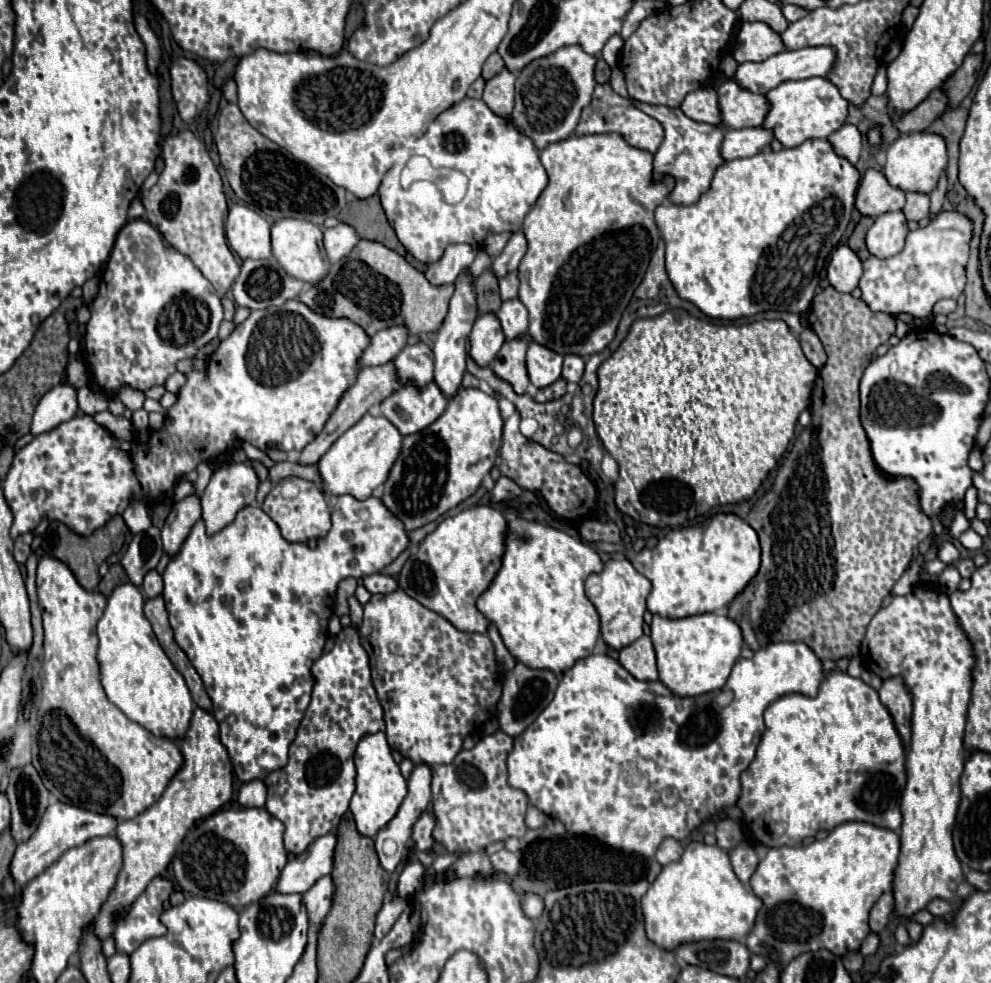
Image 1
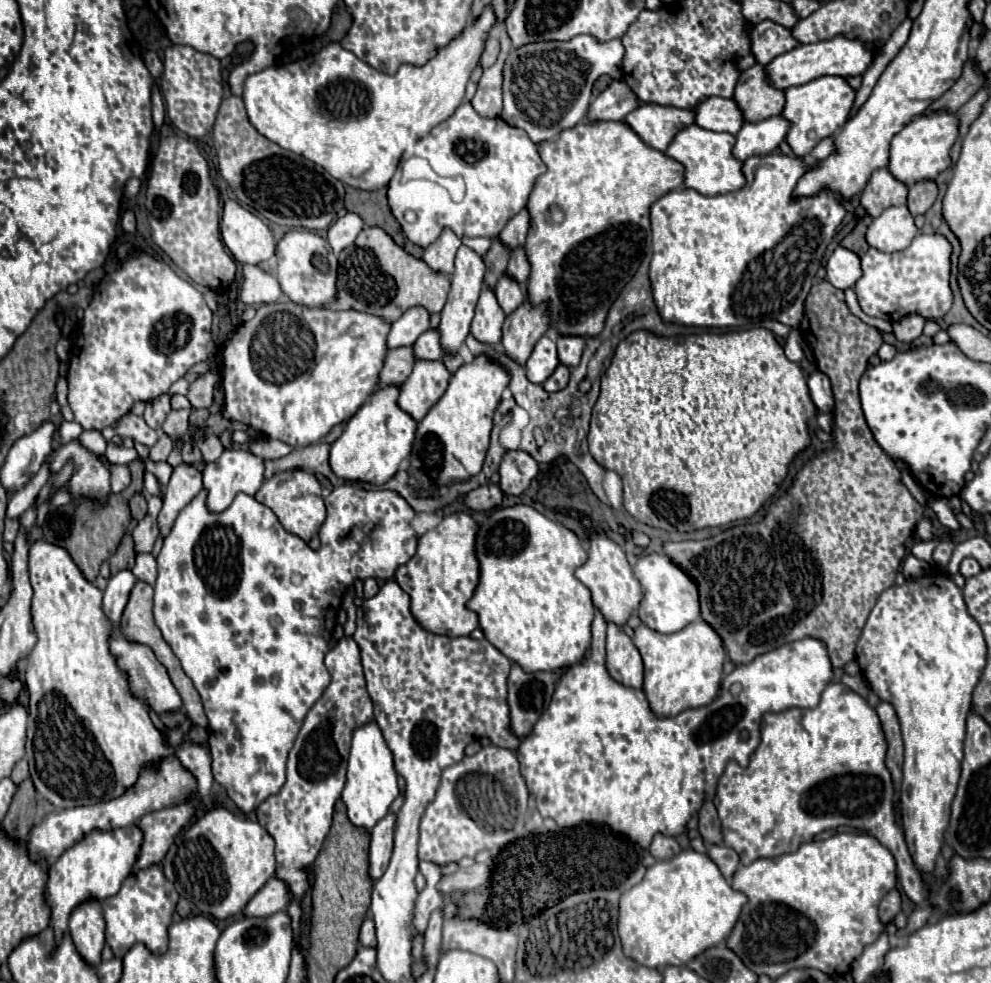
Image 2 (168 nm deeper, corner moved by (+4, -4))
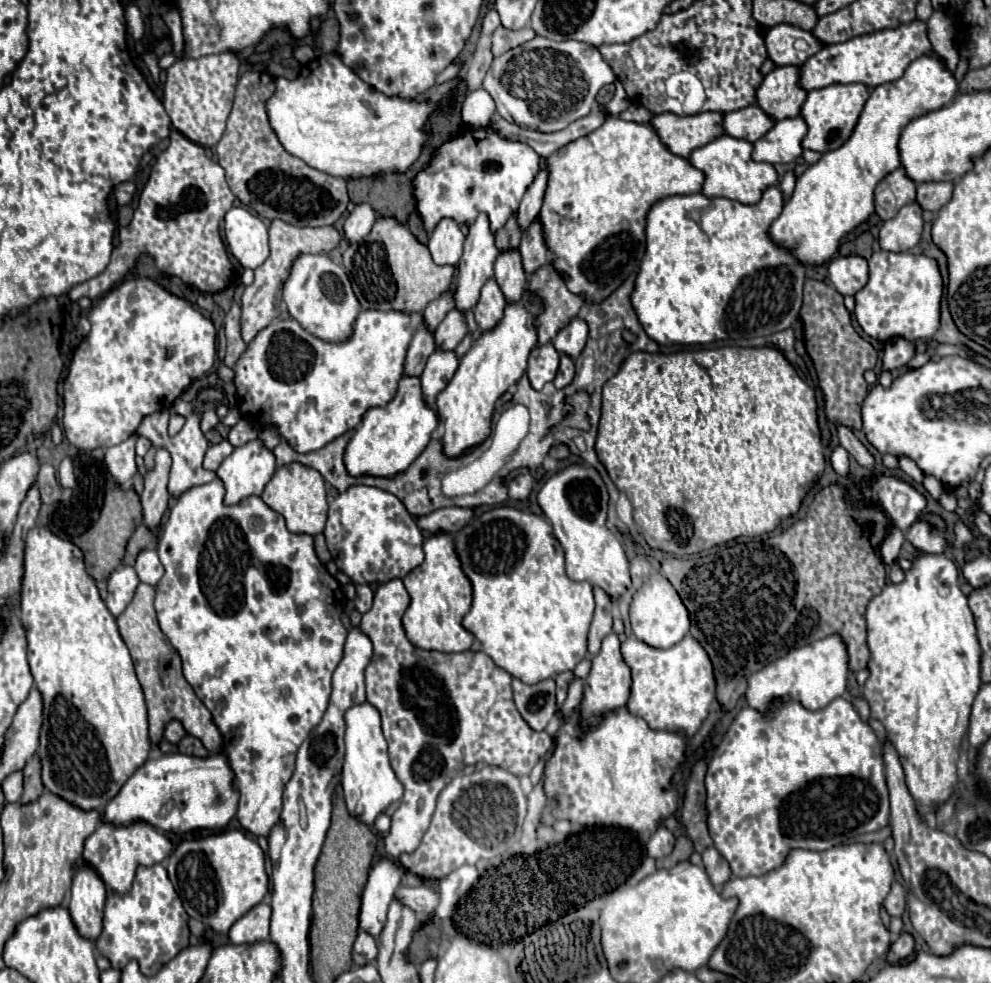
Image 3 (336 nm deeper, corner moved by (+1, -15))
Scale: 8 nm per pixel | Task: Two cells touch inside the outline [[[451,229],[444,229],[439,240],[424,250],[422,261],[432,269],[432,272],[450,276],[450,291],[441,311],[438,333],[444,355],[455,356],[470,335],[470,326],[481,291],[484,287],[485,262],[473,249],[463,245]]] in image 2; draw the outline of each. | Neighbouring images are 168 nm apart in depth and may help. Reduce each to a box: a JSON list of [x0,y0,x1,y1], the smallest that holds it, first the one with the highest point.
[[422,229,462,276],[438,244,485,356]]

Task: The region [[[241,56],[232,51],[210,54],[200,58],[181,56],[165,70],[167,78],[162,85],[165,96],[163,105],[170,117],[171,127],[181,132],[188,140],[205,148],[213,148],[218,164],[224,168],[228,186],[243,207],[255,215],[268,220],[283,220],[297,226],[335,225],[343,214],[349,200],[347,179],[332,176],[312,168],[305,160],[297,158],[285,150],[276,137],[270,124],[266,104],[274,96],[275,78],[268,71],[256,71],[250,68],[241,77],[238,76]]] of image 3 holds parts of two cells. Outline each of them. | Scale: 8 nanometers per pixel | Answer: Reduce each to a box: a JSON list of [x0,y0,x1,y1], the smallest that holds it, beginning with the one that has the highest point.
[[162,51,240,147],[213,68,351,226]]

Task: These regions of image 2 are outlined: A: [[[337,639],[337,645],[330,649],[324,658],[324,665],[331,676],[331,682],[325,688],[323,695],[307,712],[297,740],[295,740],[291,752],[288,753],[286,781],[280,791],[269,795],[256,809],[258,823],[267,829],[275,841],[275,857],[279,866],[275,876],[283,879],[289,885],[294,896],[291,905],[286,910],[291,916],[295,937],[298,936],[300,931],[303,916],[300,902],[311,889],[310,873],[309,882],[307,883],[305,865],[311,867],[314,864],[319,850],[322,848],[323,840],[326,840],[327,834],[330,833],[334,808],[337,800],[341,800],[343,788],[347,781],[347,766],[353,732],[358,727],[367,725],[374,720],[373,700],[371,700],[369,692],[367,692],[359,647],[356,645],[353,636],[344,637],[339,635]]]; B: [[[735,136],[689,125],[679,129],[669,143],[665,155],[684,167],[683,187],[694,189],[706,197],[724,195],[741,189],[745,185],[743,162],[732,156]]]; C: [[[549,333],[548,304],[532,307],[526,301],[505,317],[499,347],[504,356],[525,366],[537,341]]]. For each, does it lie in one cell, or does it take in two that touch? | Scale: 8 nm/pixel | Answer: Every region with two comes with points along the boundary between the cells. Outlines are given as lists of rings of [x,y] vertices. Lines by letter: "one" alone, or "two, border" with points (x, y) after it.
A: one
B: one
C: one

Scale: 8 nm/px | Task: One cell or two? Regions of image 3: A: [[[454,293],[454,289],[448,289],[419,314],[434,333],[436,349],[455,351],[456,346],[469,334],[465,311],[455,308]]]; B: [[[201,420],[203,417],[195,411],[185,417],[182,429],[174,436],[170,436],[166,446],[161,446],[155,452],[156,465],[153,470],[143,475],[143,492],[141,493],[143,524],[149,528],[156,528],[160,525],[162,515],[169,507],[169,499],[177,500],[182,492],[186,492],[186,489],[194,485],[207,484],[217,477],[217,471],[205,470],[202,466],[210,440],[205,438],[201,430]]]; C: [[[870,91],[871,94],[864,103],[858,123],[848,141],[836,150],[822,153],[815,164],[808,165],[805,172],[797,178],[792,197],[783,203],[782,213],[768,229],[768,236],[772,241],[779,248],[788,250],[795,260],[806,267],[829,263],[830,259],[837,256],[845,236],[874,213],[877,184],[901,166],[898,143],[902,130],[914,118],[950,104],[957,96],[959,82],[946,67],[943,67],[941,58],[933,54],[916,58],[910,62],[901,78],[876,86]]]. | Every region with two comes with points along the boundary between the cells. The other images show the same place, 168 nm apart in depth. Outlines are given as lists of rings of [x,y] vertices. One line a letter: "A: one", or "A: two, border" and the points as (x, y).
A: two, border (454, 306), (441, 319), (432, 330)
B: two, border (160, 448), (164, 448), (170, 454), (172, 462), (167, 481), (167, 488), (172, 497)
C: one

